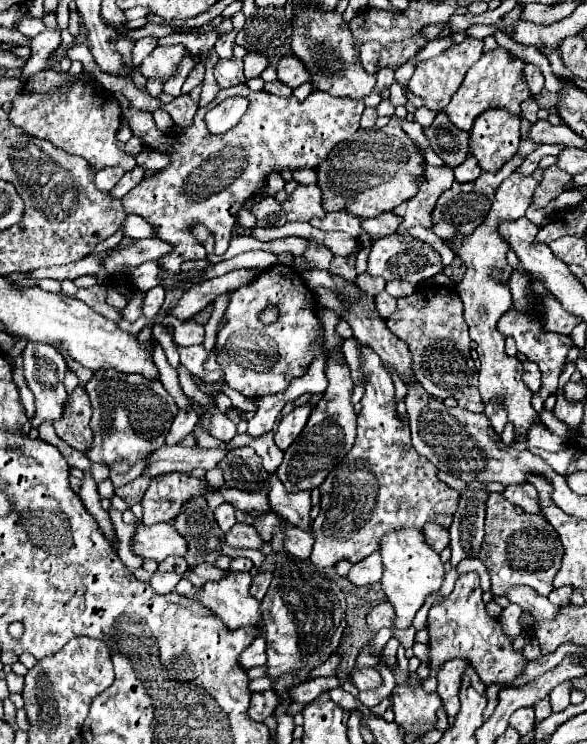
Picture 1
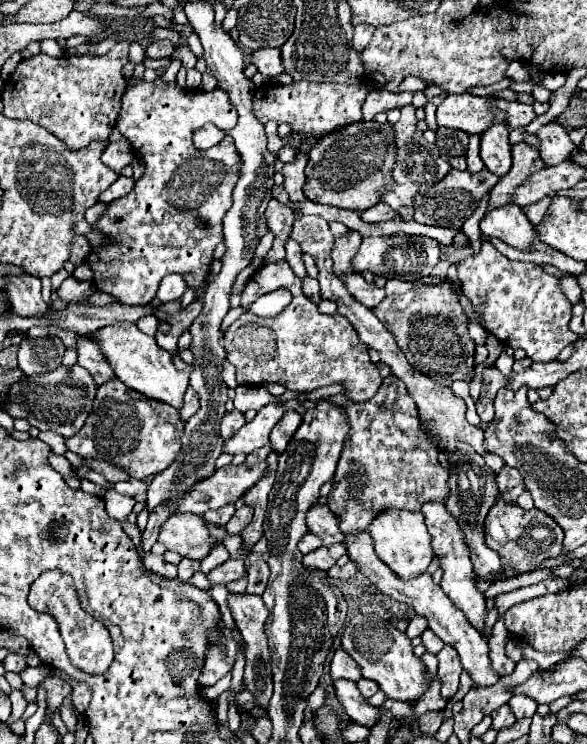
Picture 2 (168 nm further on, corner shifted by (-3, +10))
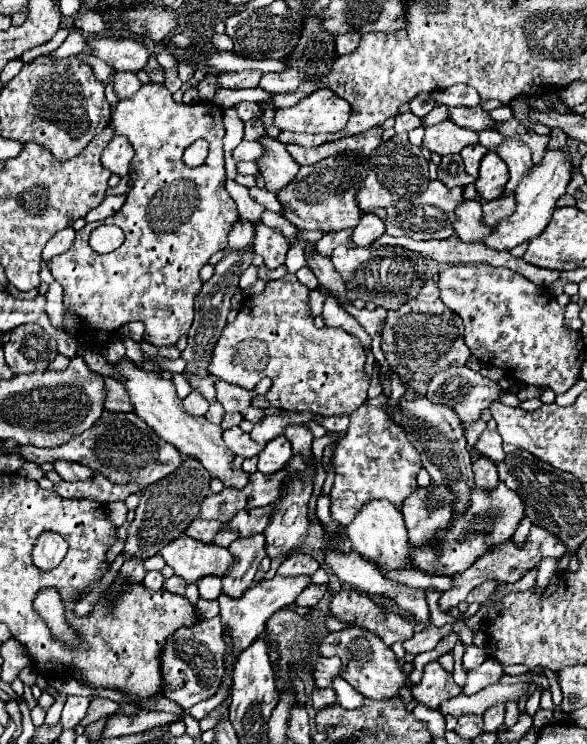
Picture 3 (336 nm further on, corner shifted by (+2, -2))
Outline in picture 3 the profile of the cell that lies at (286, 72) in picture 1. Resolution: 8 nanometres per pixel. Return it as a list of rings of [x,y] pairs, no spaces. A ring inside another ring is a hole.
[[[243,70],[243,72],[225,72],[219,76],[219,84],[225,88],[255,88],[261,80],[263,72],[251,72],[251,70]]]

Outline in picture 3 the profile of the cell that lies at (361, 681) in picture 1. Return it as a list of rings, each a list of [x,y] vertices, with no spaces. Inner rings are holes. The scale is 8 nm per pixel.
[[[317,658],[313,664],[313,678],[317,688],[331,688],[333,678],[339,676],[339,660],[337,658]]]

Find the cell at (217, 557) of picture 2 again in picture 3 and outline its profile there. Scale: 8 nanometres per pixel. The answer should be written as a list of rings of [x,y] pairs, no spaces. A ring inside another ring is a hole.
[[[203,576],[203,580],[199,580],[197,586],[199,586],[201,598],[207,598],[207,600],[215,600],[221,592],[219,576]]]

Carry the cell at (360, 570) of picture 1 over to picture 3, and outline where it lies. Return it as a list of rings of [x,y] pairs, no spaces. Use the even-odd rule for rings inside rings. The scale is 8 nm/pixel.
[[[311,584],[307,586],[295,600],[297,606],[317,606],[317,602],[323,598],[323,594],[329,590],[325,584]]]

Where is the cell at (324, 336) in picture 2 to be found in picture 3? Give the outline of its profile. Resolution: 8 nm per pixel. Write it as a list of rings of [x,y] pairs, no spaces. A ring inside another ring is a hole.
[[[295,274],[269,280],[261,294],[249,296],[235,322],[223,328],[213,348],[209,372],[217,378],[253,390],[261,378],[271,378],[267,394],[257,394],[253,406],[311,410],[321,416],[351,414],[367,400],[369,380],[363,374],[365,352],[351,334],[339,328],[315,328],[309,312],[309,288]]]

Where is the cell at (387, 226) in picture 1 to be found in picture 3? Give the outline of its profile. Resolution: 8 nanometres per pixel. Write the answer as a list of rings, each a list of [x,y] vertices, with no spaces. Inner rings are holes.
[[[363,214],[361,222],[353,230],[353,242],[357,246],[369,246],[373,240],[377,240],[385,232],[385,224],[375,214]]]

